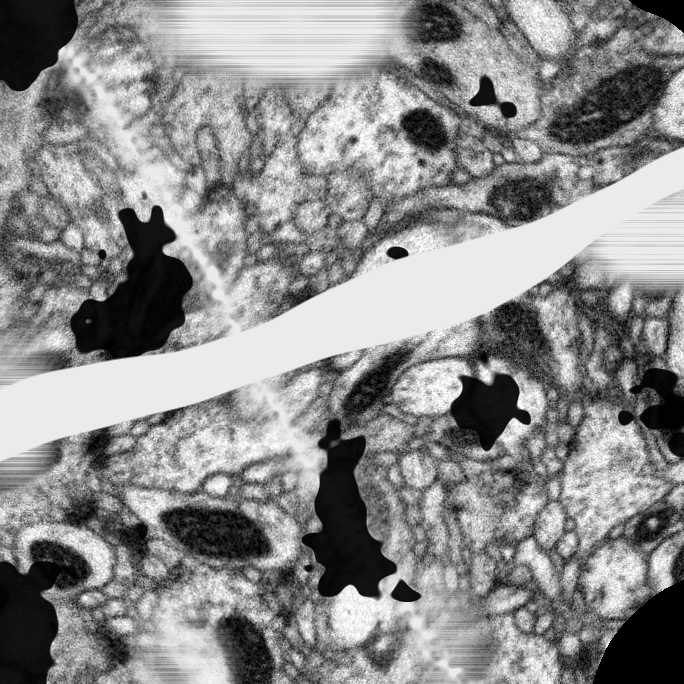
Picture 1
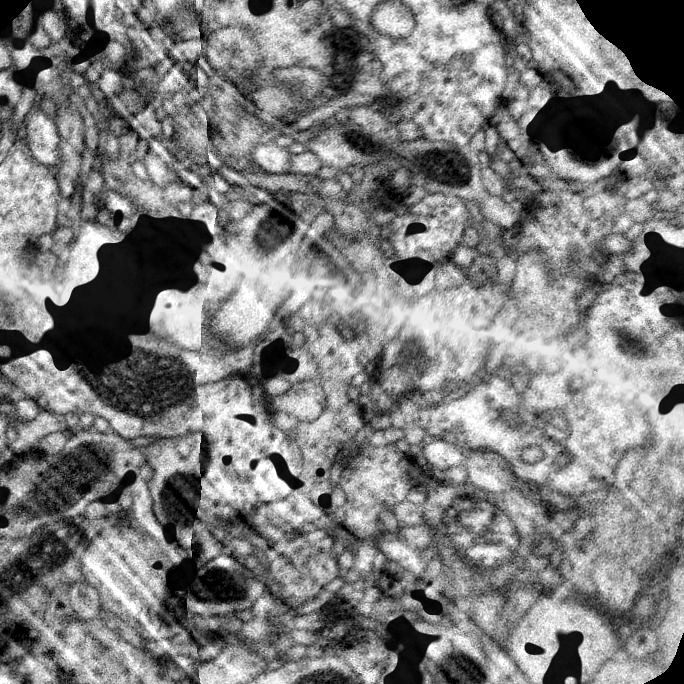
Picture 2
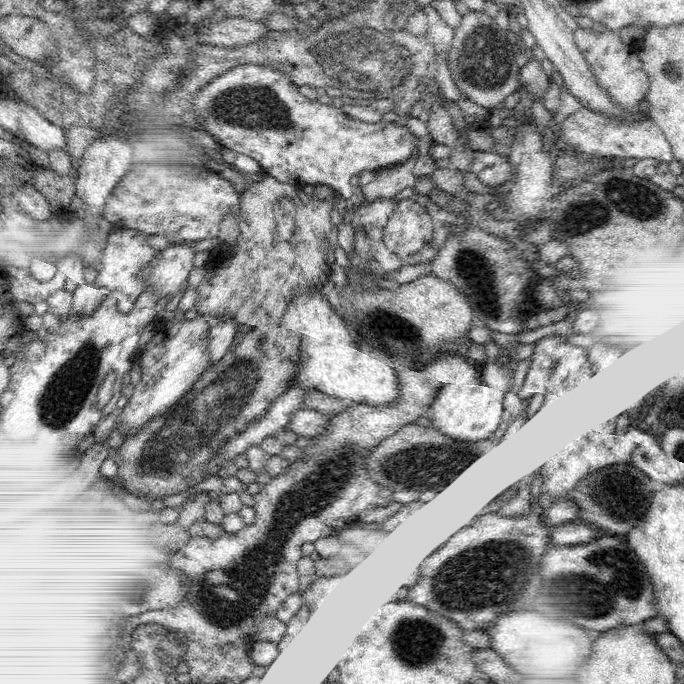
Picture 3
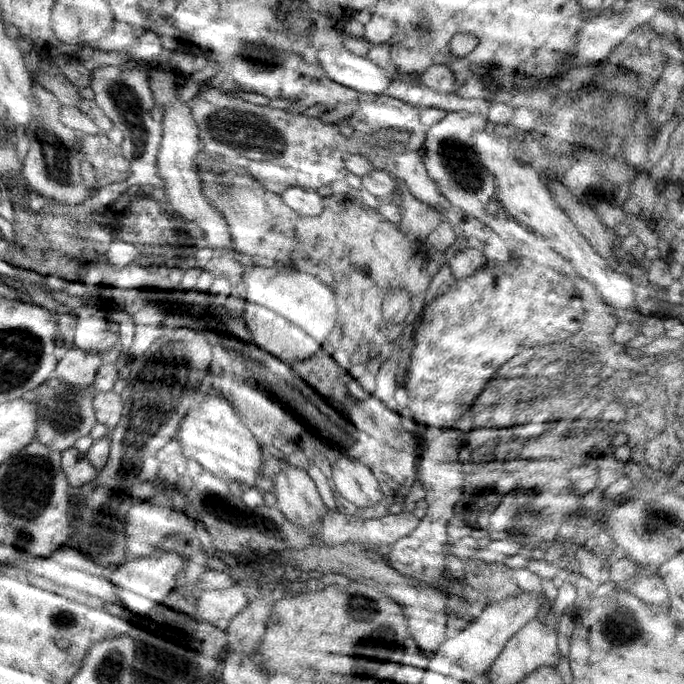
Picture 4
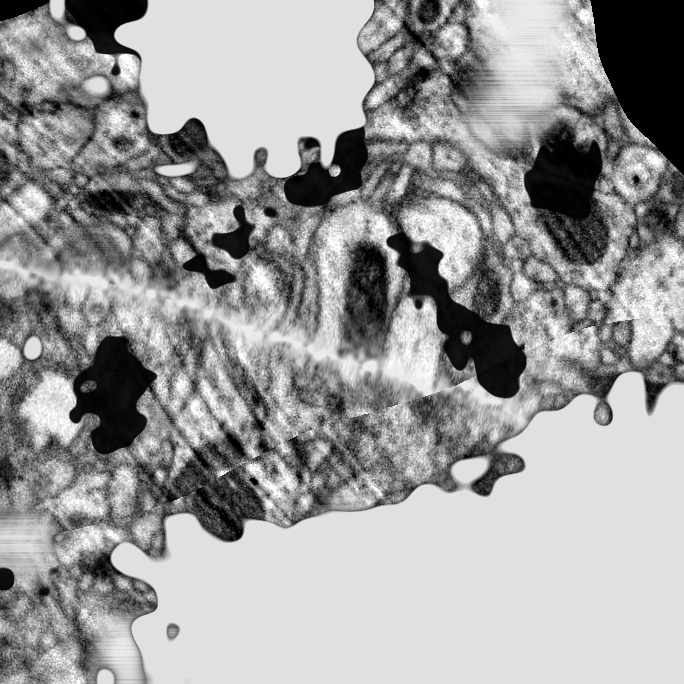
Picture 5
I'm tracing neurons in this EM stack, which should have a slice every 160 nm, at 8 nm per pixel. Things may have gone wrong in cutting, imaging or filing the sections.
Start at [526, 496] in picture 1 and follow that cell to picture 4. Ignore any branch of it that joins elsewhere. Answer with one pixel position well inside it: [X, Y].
[316, 410]

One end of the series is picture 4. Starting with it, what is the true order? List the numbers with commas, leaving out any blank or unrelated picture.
4, 3, 5, 1, 2

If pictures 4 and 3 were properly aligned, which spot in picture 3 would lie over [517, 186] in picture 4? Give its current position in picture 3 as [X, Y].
[132, 121]

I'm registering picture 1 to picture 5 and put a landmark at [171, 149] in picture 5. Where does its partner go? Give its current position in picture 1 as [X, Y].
[410, 10]

